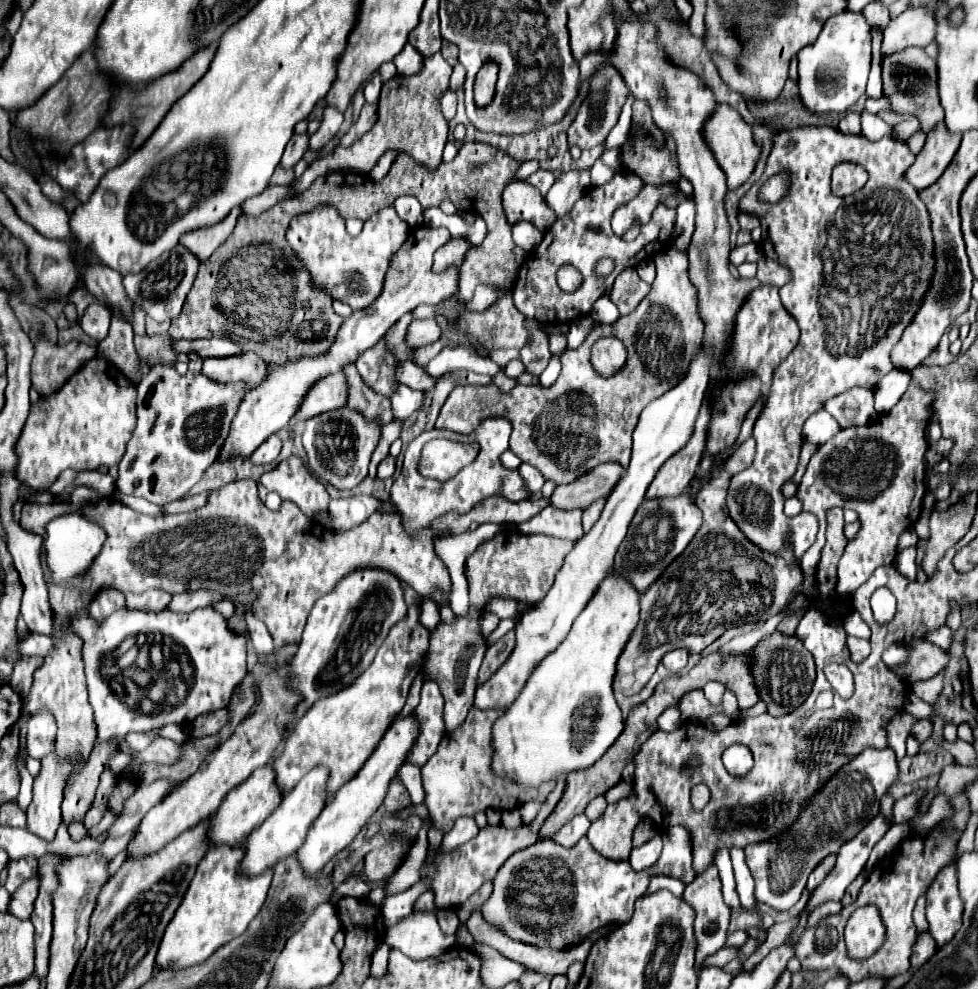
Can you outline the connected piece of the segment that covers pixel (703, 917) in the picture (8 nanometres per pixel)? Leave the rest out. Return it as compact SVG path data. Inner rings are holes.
M708 868L706 872L698 874L684 890L684 900L692 904L696 910L696 922L694 922L694 934L698 940L696 948L696 972L702 970L704 960L712 954L716 954L724 944L726 944L726 934L728 934L728 920L730 920L730 908L722 900L720 892L720 876L716 868Z

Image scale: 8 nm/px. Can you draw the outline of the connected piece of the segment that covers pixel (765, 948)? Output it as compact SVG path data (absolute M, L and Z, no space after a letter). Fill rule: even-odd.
M788 920L788 922L782 922L782 924L774 924L770 930L768 930L768 936L764 940L764 944L744 962L744 968L752 968L758 960L762 960L762 956L766 956L766 952L770 952L770 948L778 946L782 940L786 940L786 936L790 934L790 928L796 924L796 920Z

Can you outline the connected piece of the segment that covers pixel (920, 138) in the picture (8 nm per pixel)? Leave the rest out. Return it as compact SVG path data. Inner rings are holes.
M920 130L914 133L912 136L910 136L910 138L908 138L906 143L908 144L911 152L917 155L918 152L920 152L920 150L923 148L925 140L926 140L926 133Z

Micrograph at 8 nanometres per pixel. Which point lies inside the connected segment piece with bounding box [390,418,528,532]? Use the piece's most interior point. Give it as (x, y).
(420, 501)

